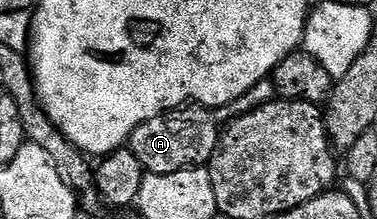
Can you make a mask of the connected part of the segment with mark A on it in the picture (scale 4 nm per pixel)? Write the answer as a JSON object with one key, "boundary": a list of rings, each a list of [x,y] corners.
{"boundary":[[[184,106],[176,108],[173,112],[163,112],[157,118],[149,118],[149,122],[141,122],[137,130],[133,130],[129,141],[129,148],[137,156],[137,161],[147,174],[177,174],[177,170],[186,168],[201,168],[210,165],[213,154],[219,145],[220,125],[215,125],[215,120],[210,111],[198,106]]]}

